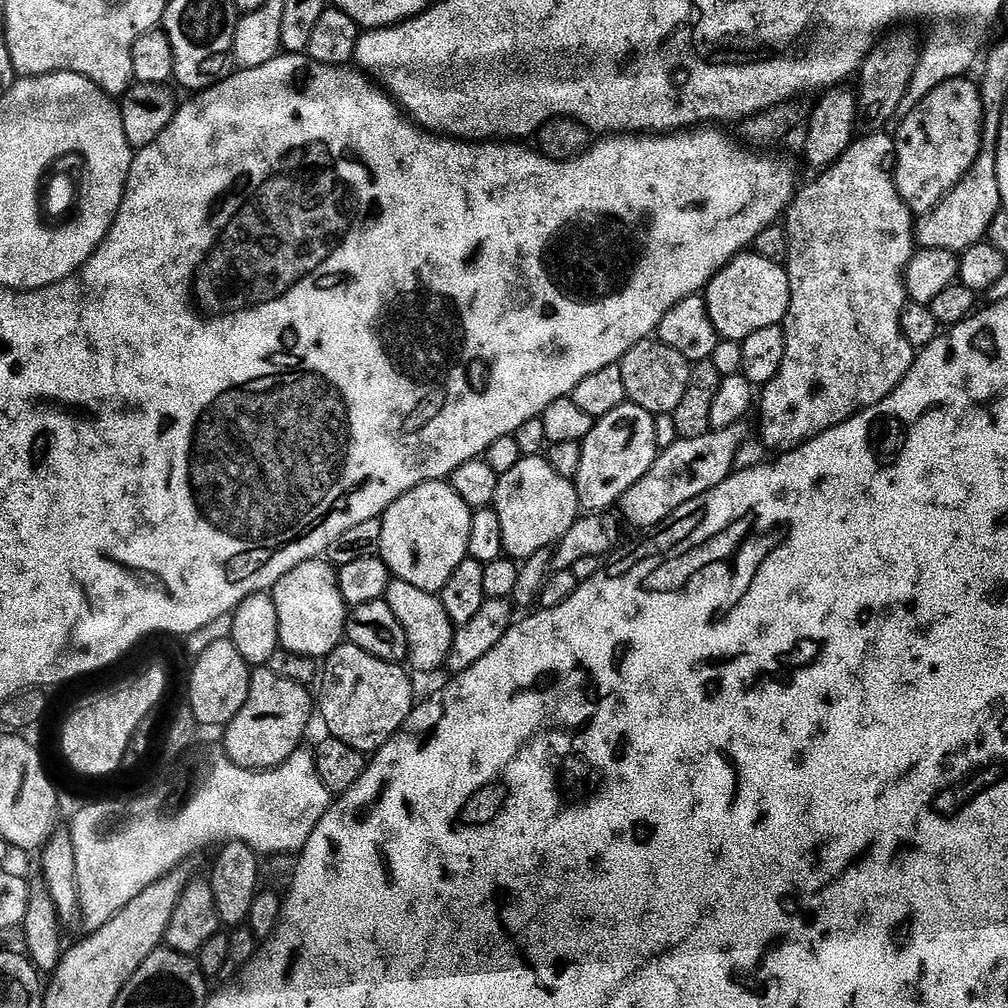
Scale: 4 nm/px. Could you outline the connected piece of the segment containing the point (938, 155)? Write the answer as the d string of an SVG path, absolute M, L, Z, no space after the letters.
M946 80L932 89L894 132L896 189L913 213L927 214L959 183L979 156L984 104L975 80Z

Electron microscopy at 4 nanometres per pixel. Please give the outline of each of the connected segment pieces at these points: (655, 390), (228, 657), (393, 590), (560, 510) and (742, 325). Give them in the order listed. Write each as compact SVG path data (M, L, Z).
M649 338L634 345L619 360L622 370L622 383L626 386L627 403L642 406L651 416L672 413L686 395L686 386L690 386L692 364L678 350L661 344L659 339Z
M231 640L214 642L206 654L195 657L192 668L192 677L188 680L188 698L186 704L192 708L196 721L200 726L206 724L220 724L227 726L242 710L248 697L248 687L252 672L250 665L238 654Z
M393 579L388 585L386 599L390 610L394 610L394 618L398 618L398 622L402 622L402 630L406 630L407 663L412 664L411 671L436 672L443 669L452 653L457 625L450 622L450 614L446 612L446 606L442 606L439 595L418 590L418 586L410 586L410 582Z
M521 455L518 466L502 474L498 482L495 510L502 522L502 542L505 553L517 562L523 562L538 550L560 543L567 531L582 516L580 499L573 481L567 480L543 455Z
M745 251L717 272L703 297L708 304L708 313L714 322L717 337L720 340L743 342L758 330L783 325L788 319L790 282L787 267L766 262L766 258L756 255L755 251Z

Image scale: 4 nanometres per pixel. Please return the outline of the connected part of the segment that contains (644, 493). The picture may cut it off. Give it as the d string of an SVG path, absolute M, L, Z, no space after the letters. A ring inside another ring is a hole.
M741 422L726 430L713 430L702 438L678 439L674 446L661 451L646 474L620 499L618 512L632 528L656 530L672 517L686 502L706 494L727 480L736 468L736 455L748 443L747 423Z

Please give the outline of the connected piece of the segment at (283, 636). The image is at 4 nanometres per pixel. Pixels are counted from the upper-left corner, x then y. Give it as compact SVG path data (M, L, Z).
M327 559L302 562L272 587L270 595L274 610L278 610L281 649L299 656L327 658L345 639L349 609L340 593L337 569Z

